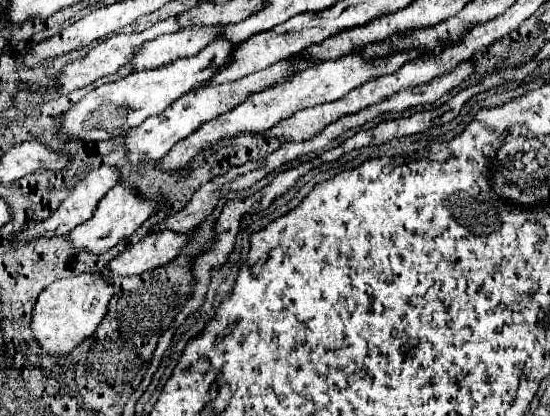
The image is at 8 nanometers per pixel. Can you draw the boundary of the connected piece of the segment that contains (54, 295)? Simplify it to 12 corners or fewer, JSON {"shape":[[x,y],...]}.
{"shape":[[81,274],[39,294],[31,332],[67,356],[95,332],[113,286]]}

